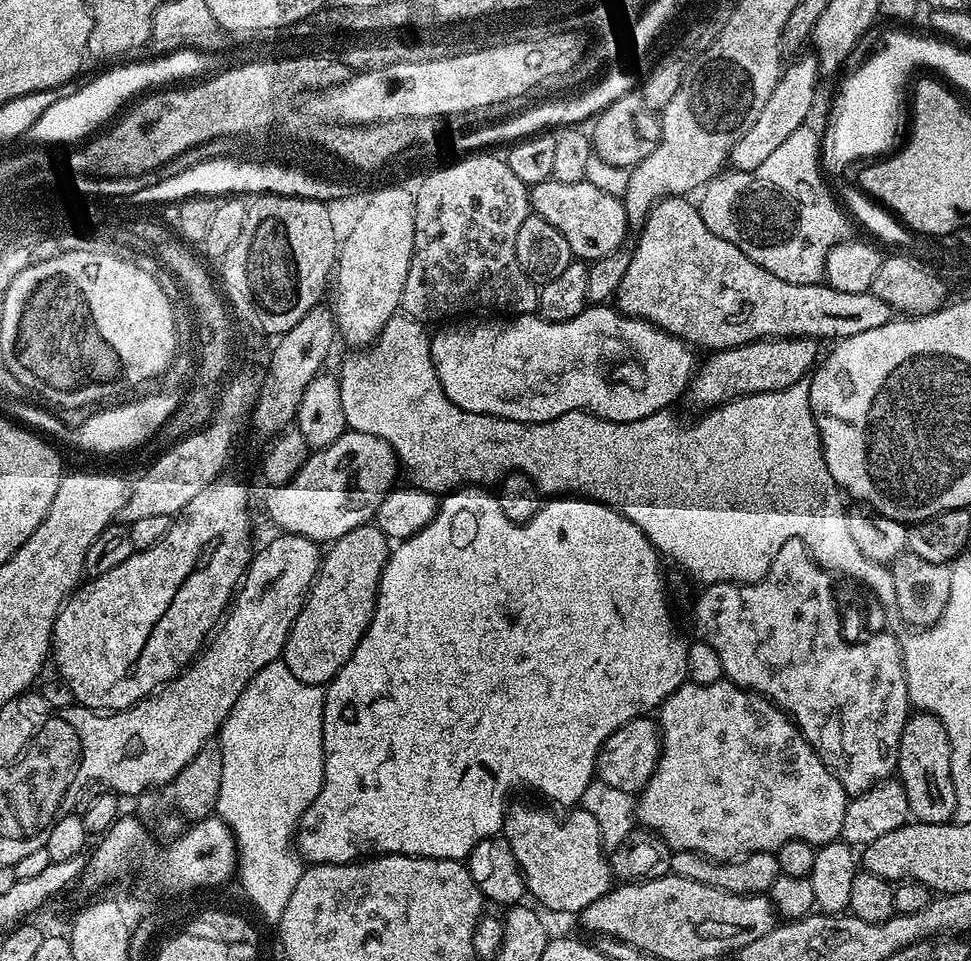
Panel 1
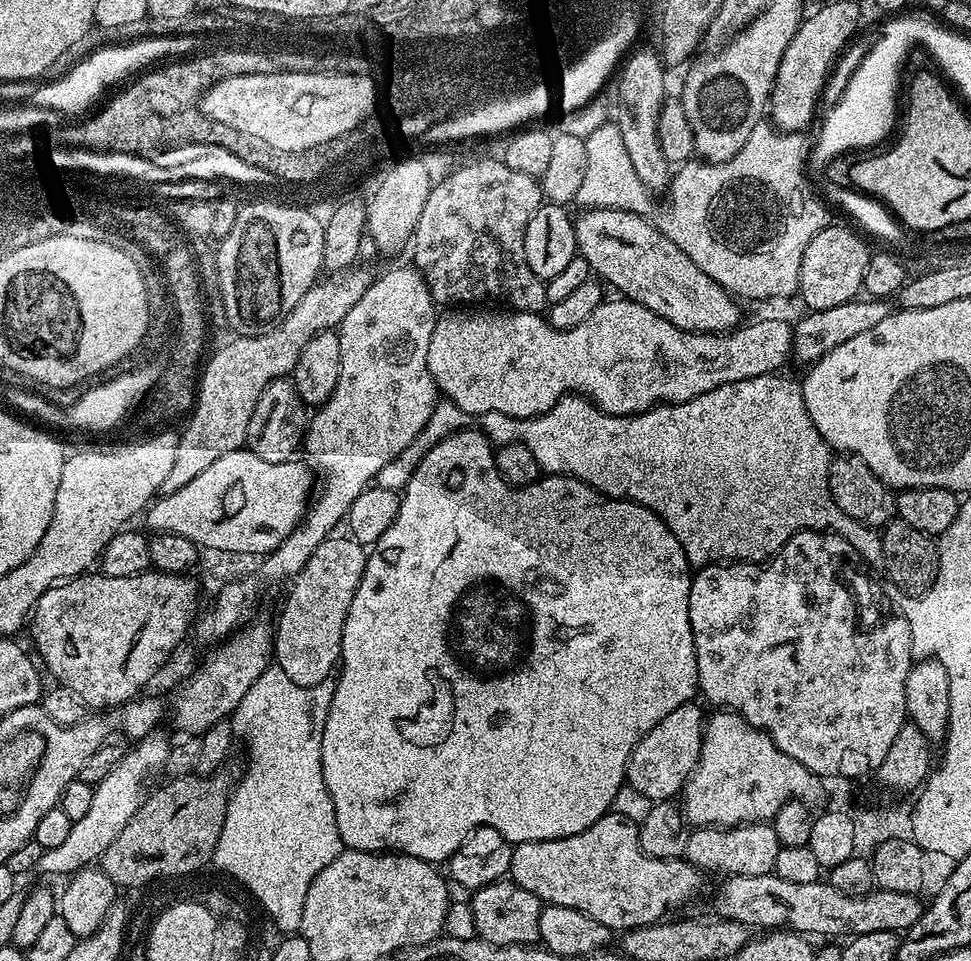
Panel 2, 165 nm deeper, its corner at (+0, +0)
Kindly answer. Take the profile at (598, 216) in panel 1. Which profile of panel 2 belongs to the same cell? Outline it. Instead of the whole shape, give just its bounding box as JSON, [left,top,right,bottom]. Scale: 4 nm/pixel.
[575,208,741,332]

